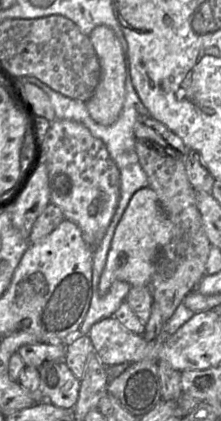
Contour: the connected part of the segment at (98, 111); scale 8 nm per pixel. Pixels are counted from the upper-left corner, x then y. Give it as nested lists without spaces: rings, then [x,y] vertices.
[[[105,25],[95,27],[89,35],[89,40],[100,63],[100,79],[85,105],[94,122],[109,126],[118,119],[125,101],[125,63],[122,46],[113,30]]]

